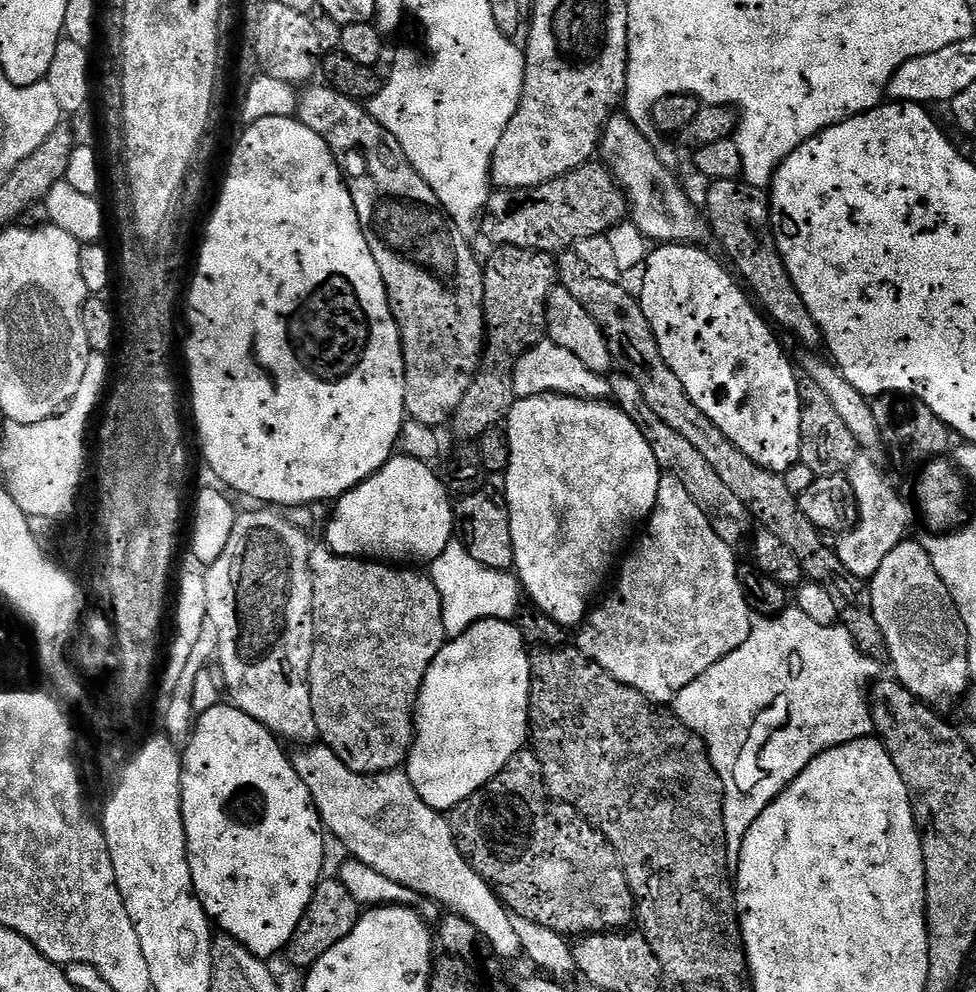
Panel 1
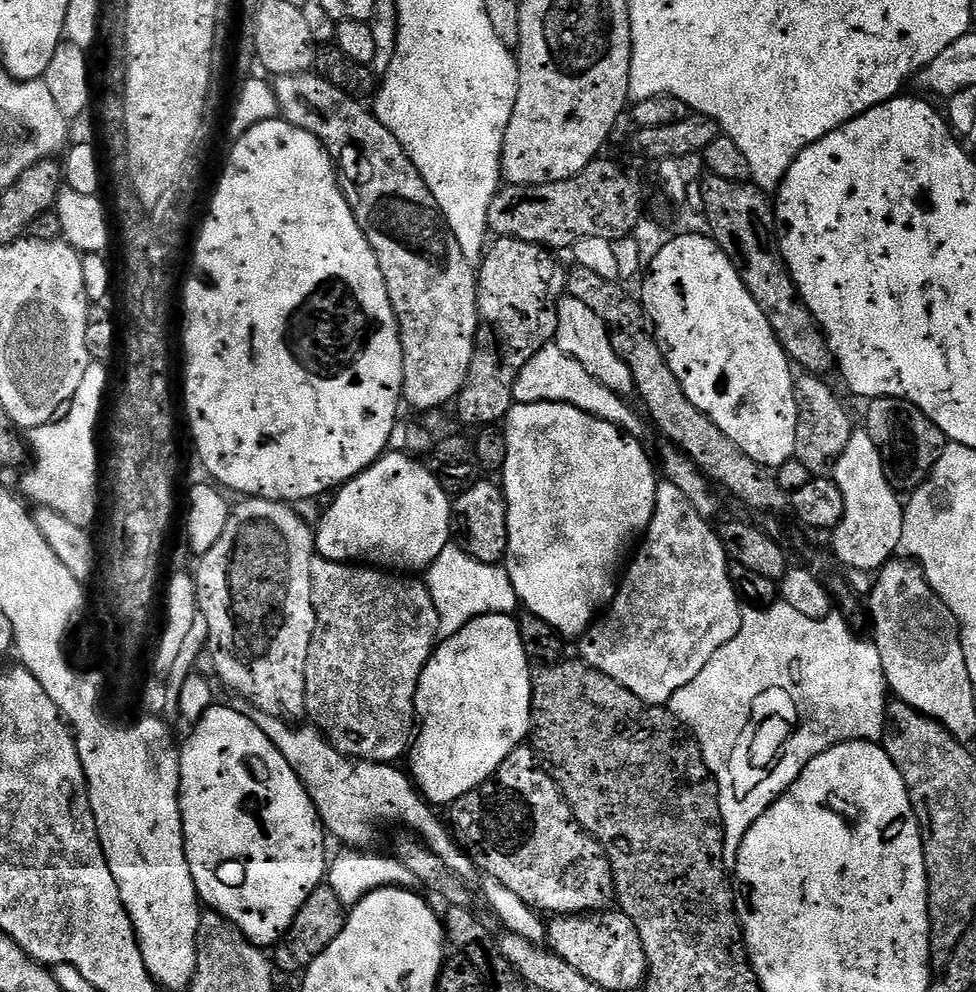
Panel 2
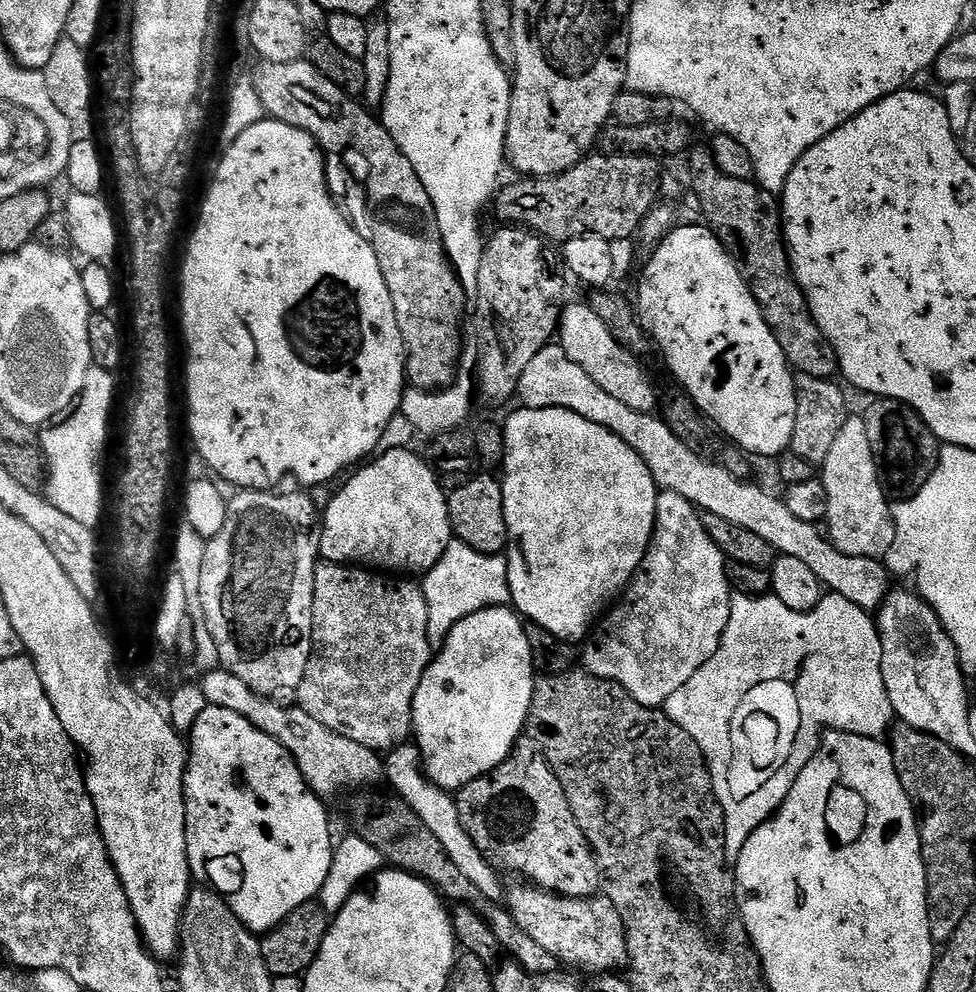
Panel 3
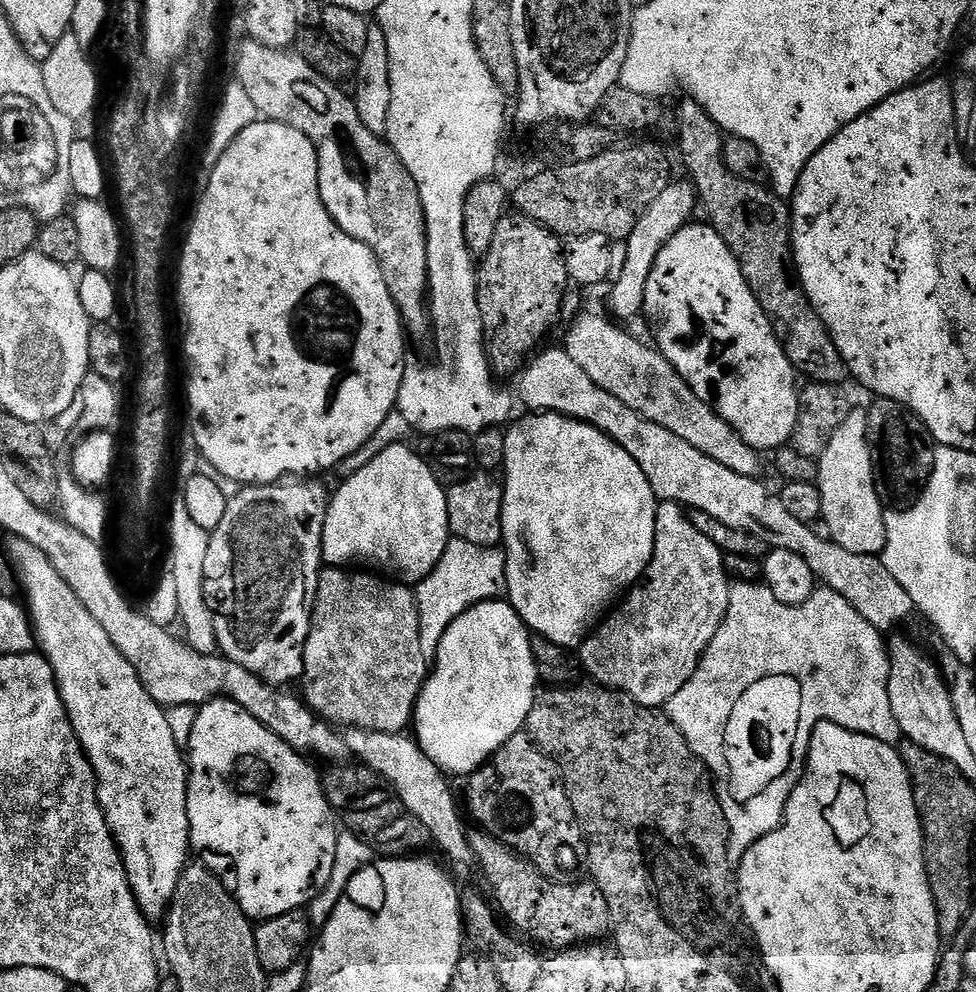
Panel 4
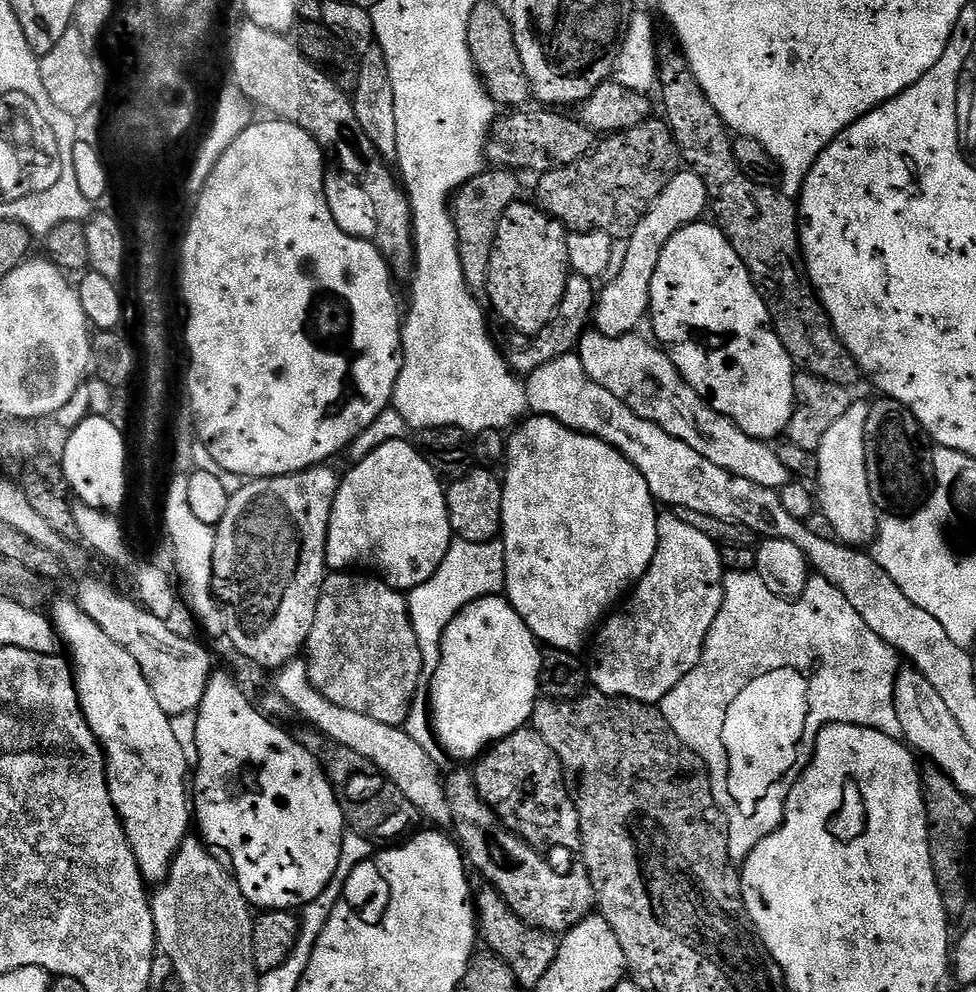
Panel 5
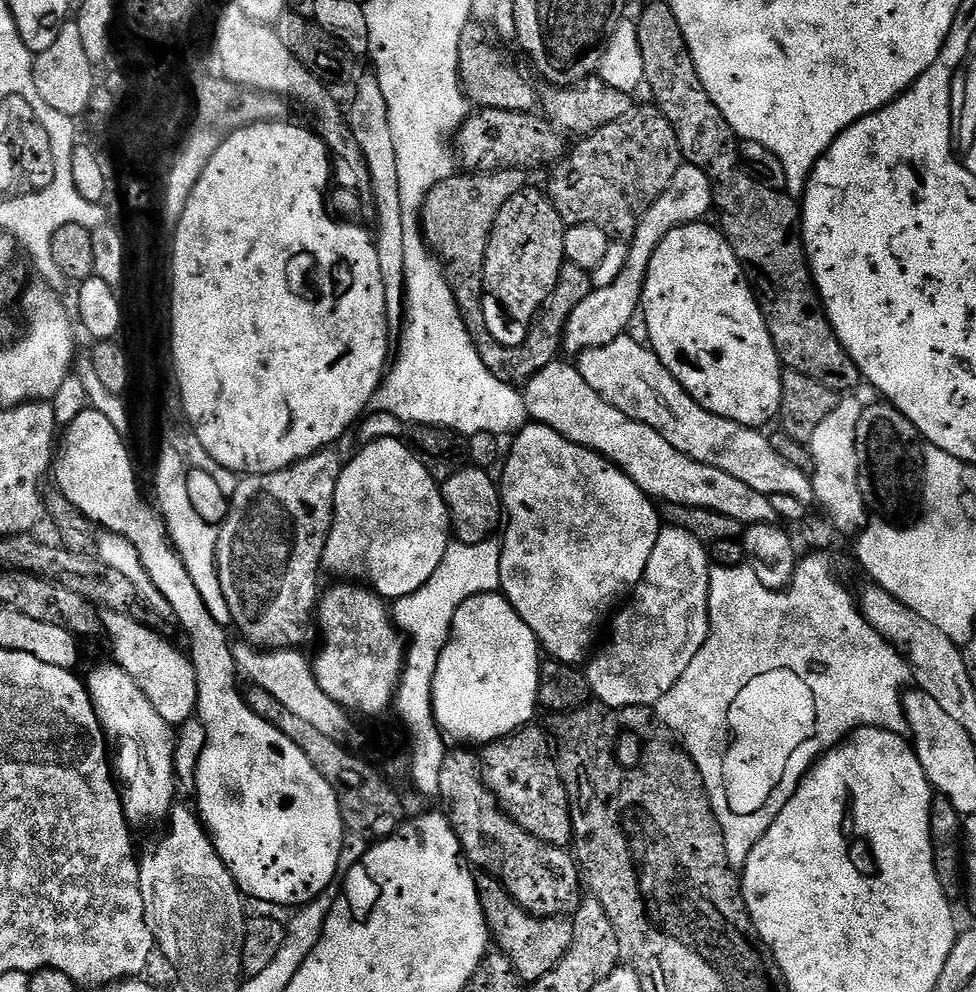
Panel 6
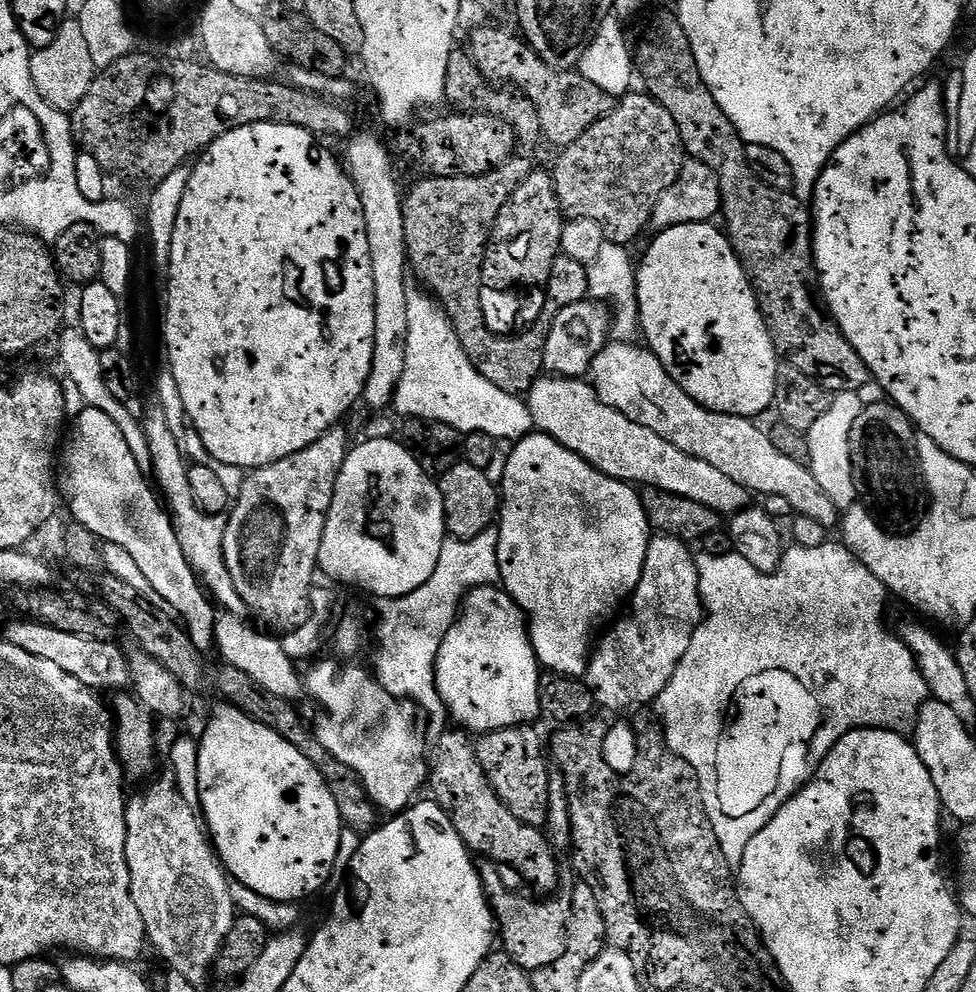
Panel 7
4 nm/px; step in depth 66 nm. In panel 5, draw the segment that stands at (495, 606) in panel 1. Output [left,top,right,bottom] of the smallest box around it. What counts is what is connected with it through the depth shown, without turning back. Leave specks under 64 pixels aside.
[407,538,504,666]

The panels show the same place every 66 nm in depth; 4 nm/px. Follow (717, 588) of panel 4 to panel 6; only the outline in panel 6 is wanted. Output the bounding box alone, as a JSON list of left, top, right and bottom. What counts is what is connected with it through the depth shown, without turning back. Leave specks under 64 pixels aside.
[587,527,712,708]

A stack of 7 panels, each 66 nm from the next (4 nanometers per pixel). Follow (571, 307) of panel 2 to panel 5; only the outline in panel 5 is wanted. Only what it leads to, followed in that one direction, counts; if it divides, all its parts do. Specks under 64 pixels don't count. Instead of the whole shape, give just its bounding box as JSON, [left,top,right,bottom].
[578,330,790,490]

